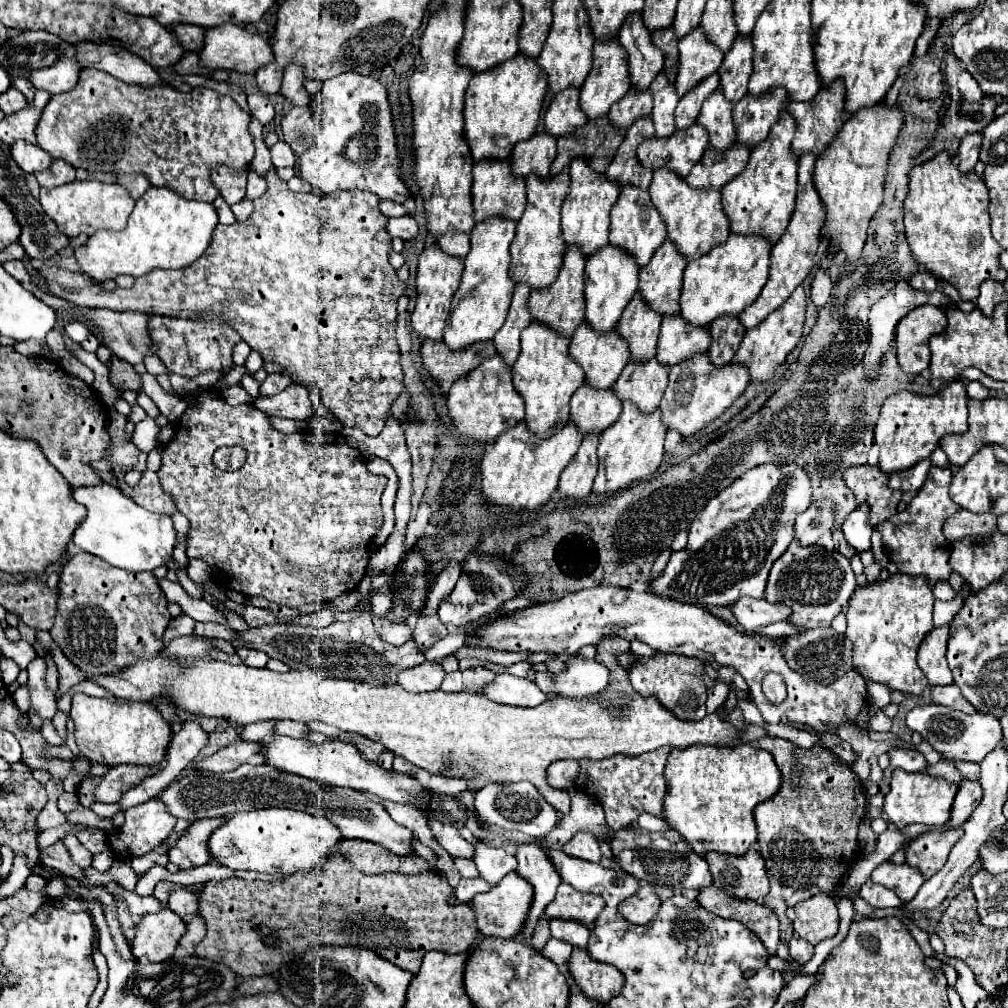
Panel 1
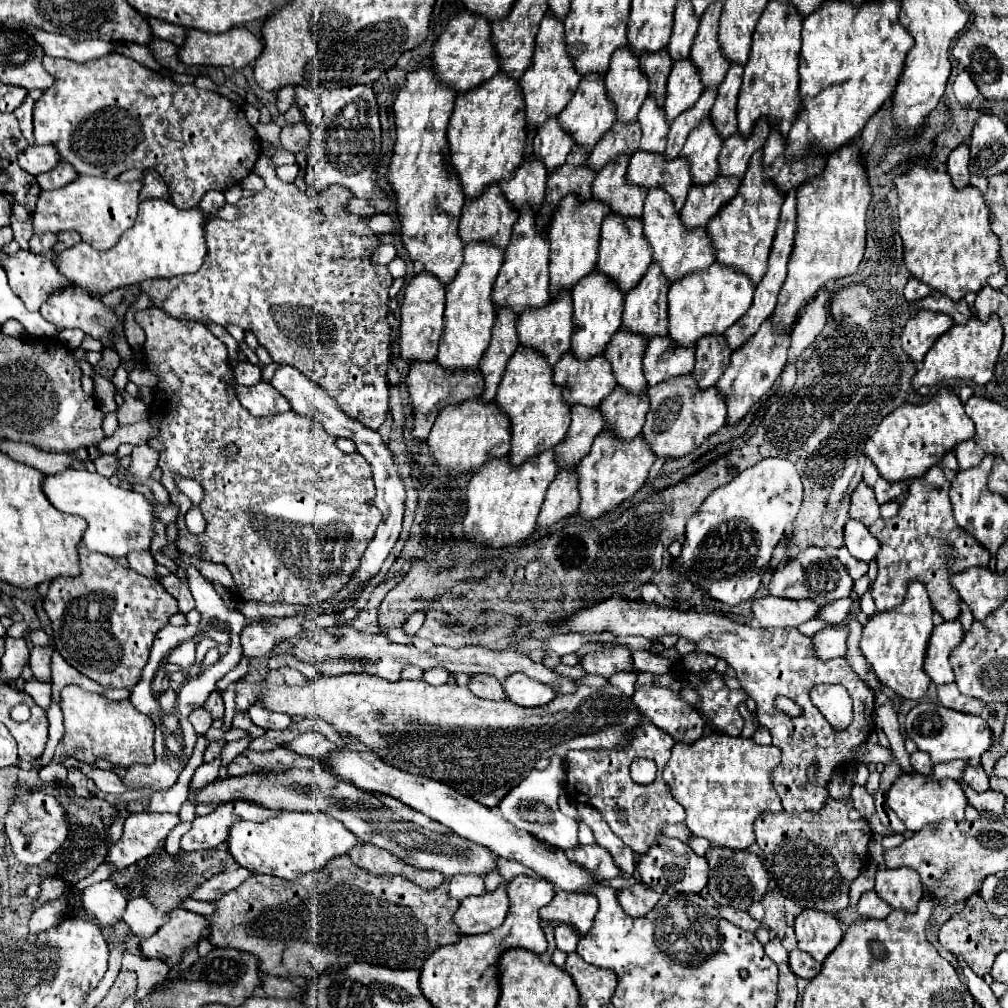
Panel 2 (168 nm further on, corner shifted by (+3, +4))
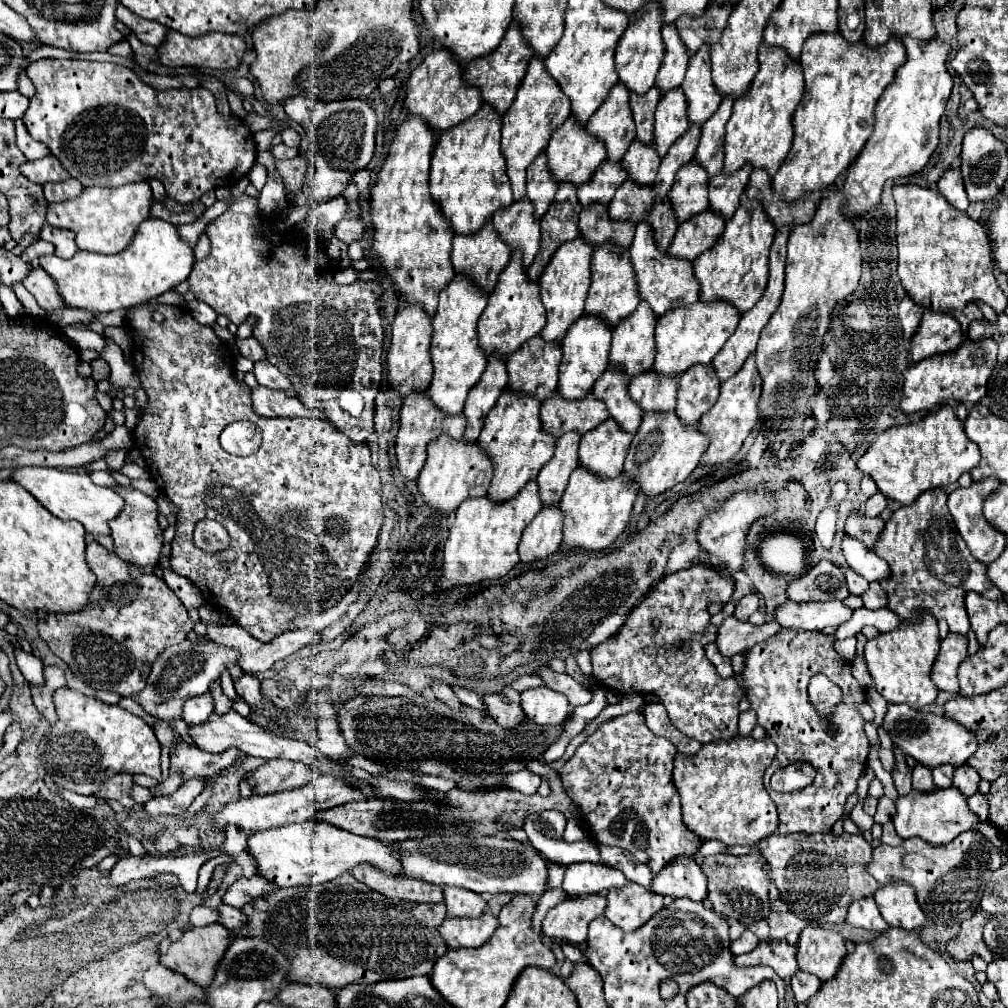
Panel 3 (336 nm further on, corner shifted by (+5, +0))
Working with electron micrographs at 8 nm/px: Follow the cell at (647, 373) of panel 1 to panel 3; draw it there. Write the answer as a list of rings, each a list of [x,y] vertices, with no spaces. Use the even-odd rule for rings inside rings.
[[[610,419],[598,427],[598,431],[590,431],[590,435],[582,435],[578,459],[580,467],[602,479],[614,479],[622,473],[622,463],[626,451],[630,447],[632,435],[622,435]]]

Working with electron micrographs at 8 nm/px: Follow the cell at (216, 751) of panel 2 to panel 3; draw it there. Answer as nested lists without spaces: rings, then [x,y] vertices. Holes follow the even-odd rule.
[[[192,779],[192,781],[184,783],[174,795],[154,797],[144,807],[150,815],[160,815],[160,813],[178,815],[178,813],[184,813],[190,807],[190,803],[200,795],[202,789],[204,789],[204,781],[202,779]]]

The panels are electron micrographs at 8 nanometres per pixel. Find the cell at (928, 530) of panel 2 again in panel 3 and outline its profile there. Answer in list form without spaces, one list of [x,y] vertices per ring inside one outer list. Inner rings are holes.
[[[926,491],[910,507],[898,507],[886,521],[882,539],[878,539],[874,551],[890,565],[890,583],[882,583],[882,587],[888,593],[888,609],[902,619],[930,611],[936,619],[946,619],[952,633],[954,629],[968,631],[964,597],[970,591],[992,601],[1002,599],[1002,591],[986,579],[986,565],[978,563],[960,539],[946,507],[944,491]]]

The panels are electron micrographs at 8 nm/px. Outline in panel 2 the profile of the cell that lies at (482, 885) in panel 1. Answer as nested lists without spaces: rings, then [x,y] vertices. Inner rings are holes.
[[[456,875],[450,879],[450,891],[454,899],[462,901],[470,895],[484,895],[484,879],[480,875]]]

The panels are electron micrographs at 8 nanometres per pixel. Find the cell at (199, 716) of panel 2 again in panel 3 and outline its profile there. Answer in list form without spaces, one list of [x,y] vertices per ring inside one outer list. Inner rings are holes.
[[[208,691],[204,695],[196,695],[196,697],[186,699],[182,717],[188,725],[194,725],[194,723],[204,723],[212,711],[214,711],[214,703],[212,703],[212,695]]]

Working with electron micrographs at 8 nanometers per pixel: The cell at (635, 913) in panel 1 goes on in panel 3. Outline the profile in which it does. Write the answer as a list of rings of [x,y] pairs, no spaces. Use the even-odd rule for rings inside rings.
[[[626,883],[622,891],[608,891],[604,917],[622,931],[630,933],[642,927],[654,913],[664,907],[664,897],[648,891],[642,885]]]

